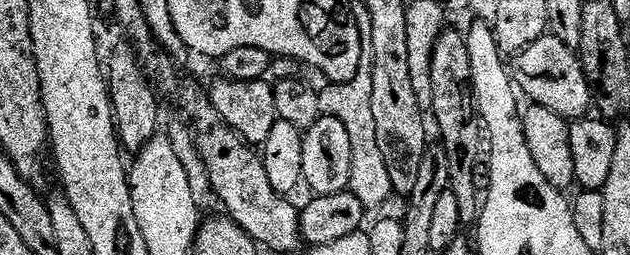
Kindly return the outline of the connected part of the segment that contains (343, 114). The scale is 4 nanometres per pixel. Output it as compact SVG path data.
M361 54L361 66L355 79L340 83L329 83L320 90L321 112L324 116L339 119L351 139L351 179L348 192L356 195L366 210L373 211L376 205L394 196L391 175L387 175L387 163L383 163L383 151L379 151L379 138L375 135L375 114L371 111L371 75L373 54Z

